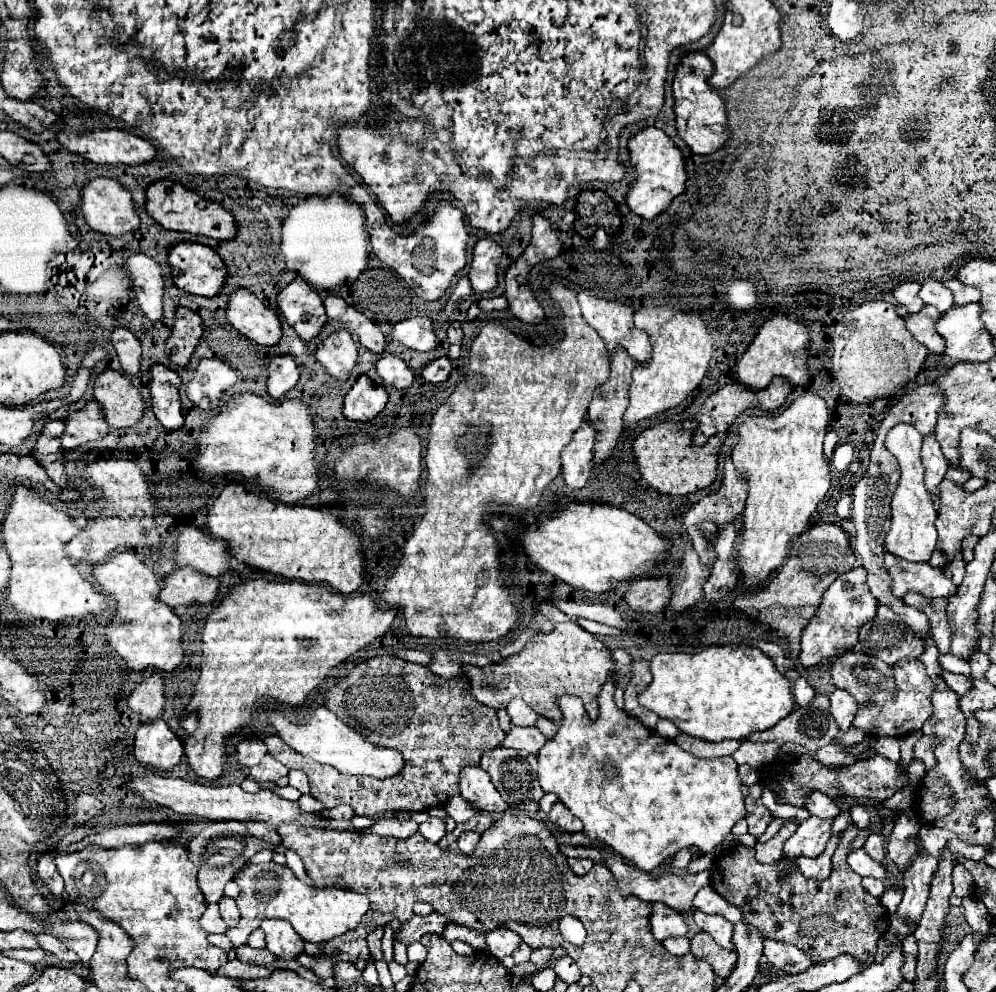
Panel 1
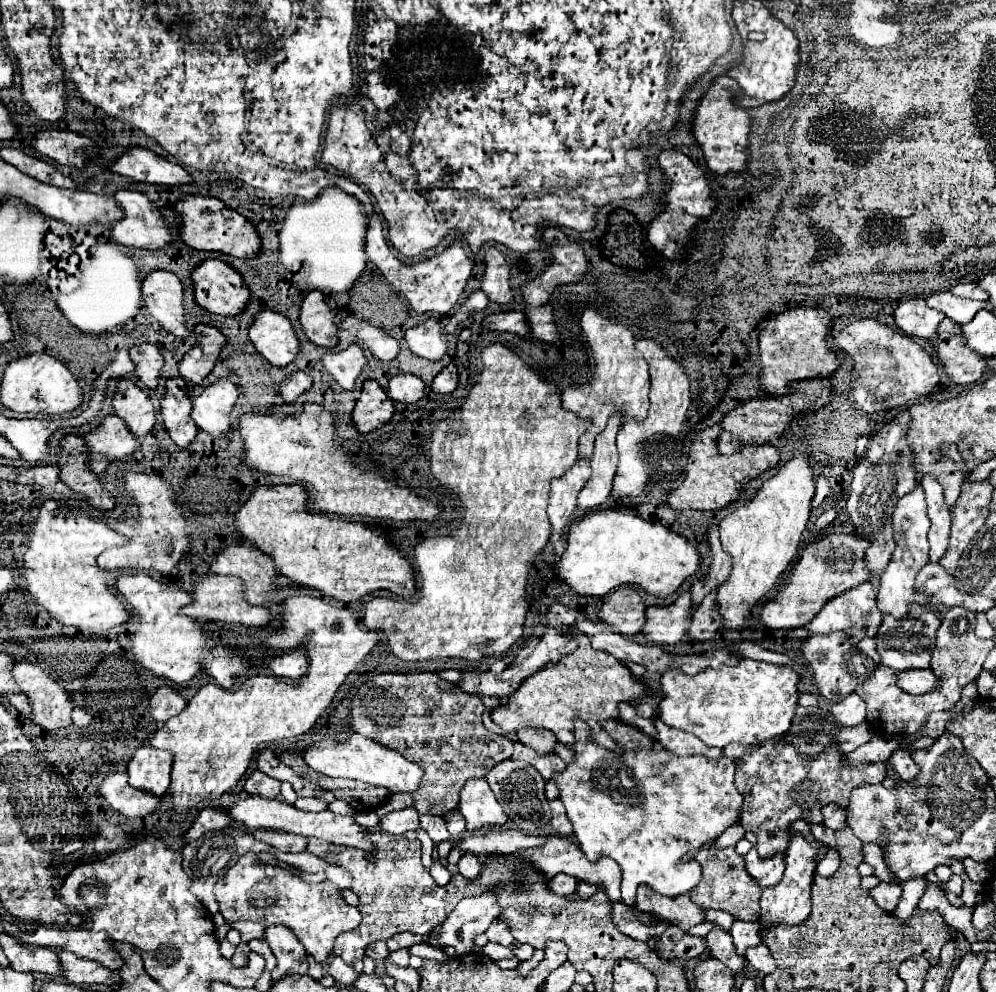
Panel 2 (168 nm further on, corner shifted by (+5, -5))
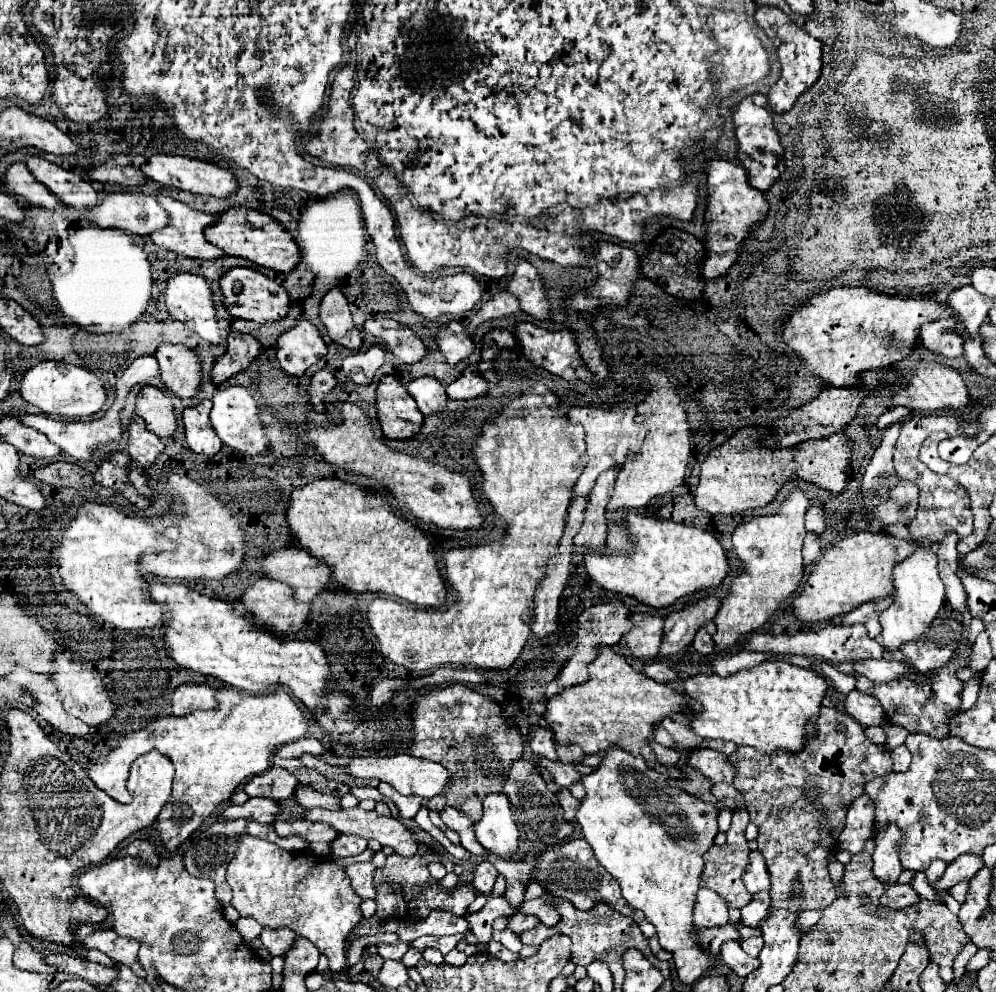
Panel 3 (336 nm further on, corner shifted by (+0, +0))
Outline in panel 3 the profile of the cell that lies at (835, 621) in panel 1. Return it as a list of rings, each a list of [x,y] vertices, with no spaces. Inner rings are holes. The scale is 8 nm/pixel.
[[[884,597],[884,599],[874,599],[874,601],[866,601],[862,605],[858,605],[856,609],[852,609],[850,613],[844,613],[838,617],[840,625],[864,625],[868,629],[868,635],[872,639],[876,639],[880,635],[880,613],[882,609],[886,609],[886,605],[890,605],[892,597]]]

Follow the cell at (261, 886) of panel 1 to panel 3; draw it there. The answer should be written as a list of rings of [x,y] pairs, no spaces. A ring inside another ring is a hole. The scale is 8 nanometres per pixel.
[[[240,835],[238,851],[226,869],[226,881],[234,893],[232,907],[240,913],[240,917],[252,917],[262,925],[290,927],[294,933],[310,939],[320,949],[320,953],[328,957],[330,971],[334,973],[342,971],[346,967],[346,947],[348,947],[346,935],[362,919],[362,911],[360,911],[362,899],[350,887],[350,881],[344,875],[344,871],[330,865],[328,861],[310,859],[304,853],[290,853],[290,851],[280,849],[278,845],[270,845],[262,841],[252,841],[248,845],[244,843],[244,837],[250,837],[250,835]]]

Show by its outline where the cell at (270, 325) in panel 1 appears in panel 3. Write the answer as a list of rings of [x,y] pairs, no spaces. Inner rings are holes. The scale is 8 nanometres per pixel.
[[[296,321],[296,325],[284,331],[276,343],[276,357],[280,367],[290,375],[304,375],[306,367],[314,365],[326,355],[326,343],[320,339],[318,327],[310,321]]]

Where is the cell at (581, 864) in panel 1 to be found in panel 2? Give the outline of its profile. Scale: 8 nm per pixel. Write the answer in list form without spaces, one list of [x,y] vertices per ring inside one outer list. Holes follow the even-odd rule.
[[[557,874],[555,878],[549,880],[549,888],[551,888],[551,892],[555,892],[559,896],[569,896],[577,890],[577,878],[567,876],[567,874]]]

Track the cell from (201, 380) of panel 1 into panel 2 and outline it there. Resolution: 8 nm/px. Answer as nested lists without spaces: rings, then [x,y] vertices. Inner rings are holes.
[[[221,378],[213,386],[205,388],[201,396],[193,400],[193,420],[199,430],[211,434],[213,438],[229,438],[231,434],[231,410],[237,402],[239,390],[233,382]]]

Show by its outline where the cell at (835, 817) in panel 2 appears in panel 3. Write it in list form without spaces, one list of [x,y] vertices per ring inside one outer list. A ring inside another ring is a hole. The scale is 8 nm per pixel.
[[[860,795],[846,809],[846,825],[838,837],[838,847],[850,853],[860,853],[866,837],[872,837],[874,805],[866,795]]]

